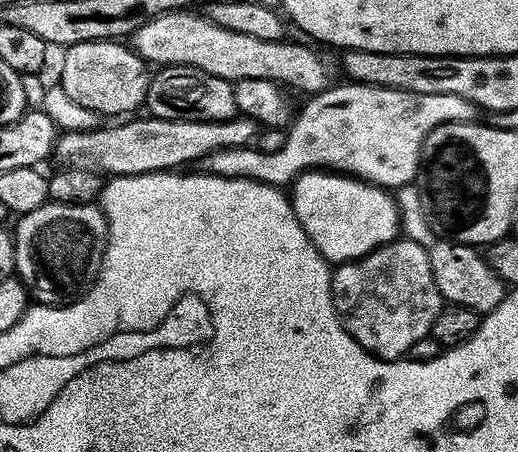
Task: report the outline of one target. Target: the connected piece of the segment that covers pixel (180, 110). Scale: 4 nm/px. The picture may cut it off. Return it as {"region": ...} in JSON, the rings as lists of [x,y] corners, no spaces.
{"region":[[[165,66],[150,75],[145,106],[146,109],[151,109],[148,111],[153,118],[199,118],[202,122],[224,122],[237,114],[234,91],[232,83],[217,76],[209,76],[192,66]]]}

